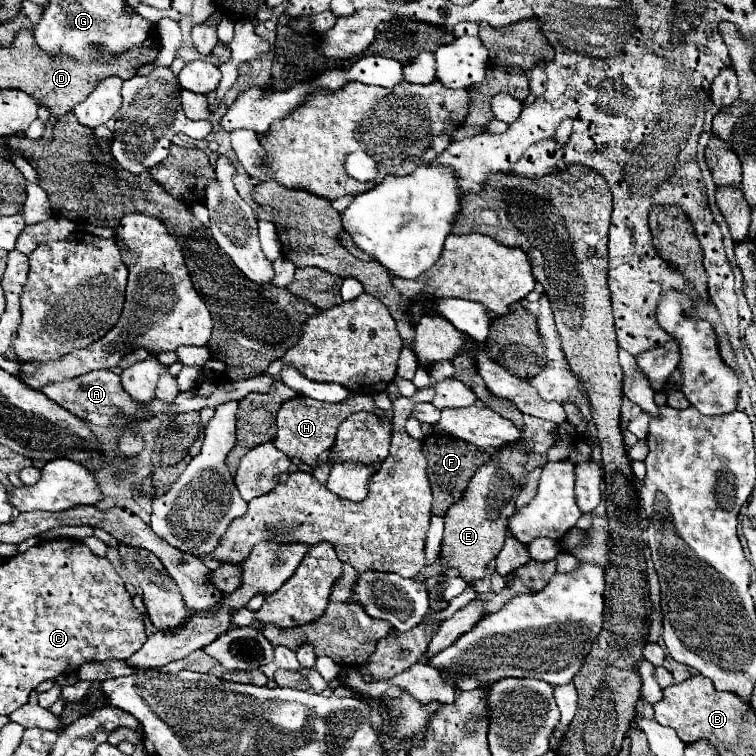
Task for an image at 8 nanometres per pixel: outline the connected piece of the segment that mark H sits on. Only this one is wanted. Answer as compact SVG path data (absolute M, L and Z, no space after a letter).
M350 394L350 398L342 400L340 404L328 404L328 402L318 402L306 396L296 396L284 402L276 414L278 434L274 438L274 446L282 450L288 458L298 458L306 466L316 470L322 454L334 446L338 426L356 412L374 412L374 410L376 406L372 402L372 396L364 396L364 394Z

